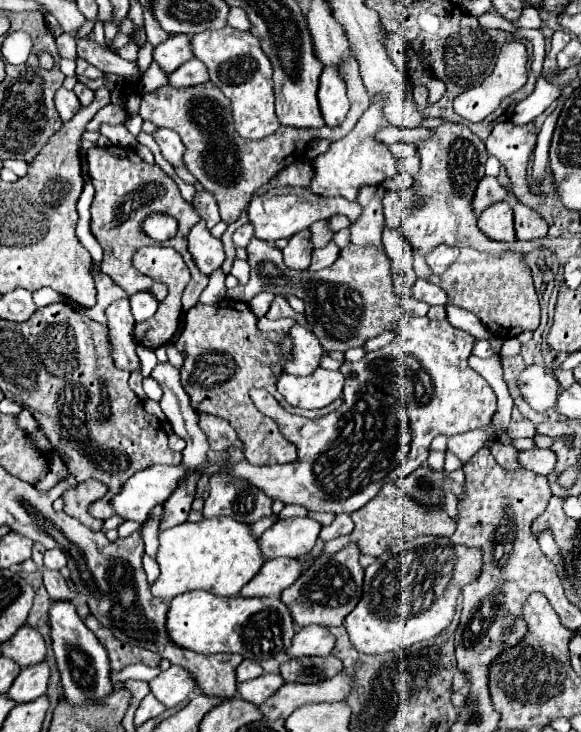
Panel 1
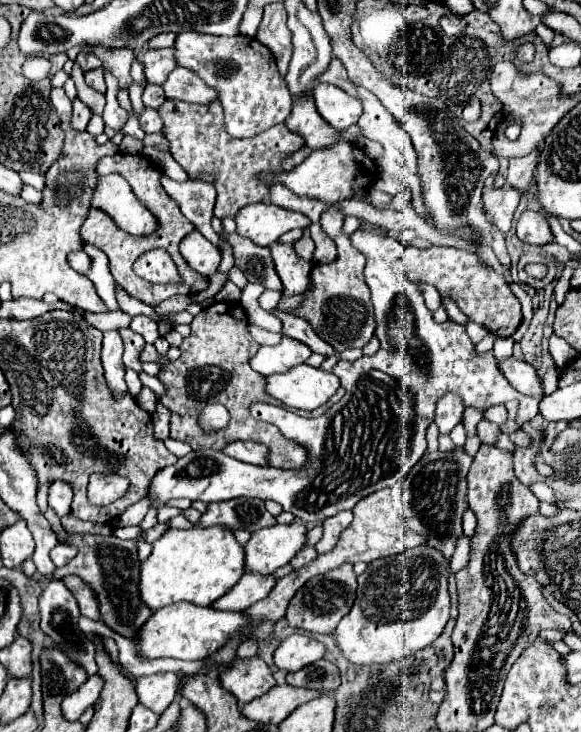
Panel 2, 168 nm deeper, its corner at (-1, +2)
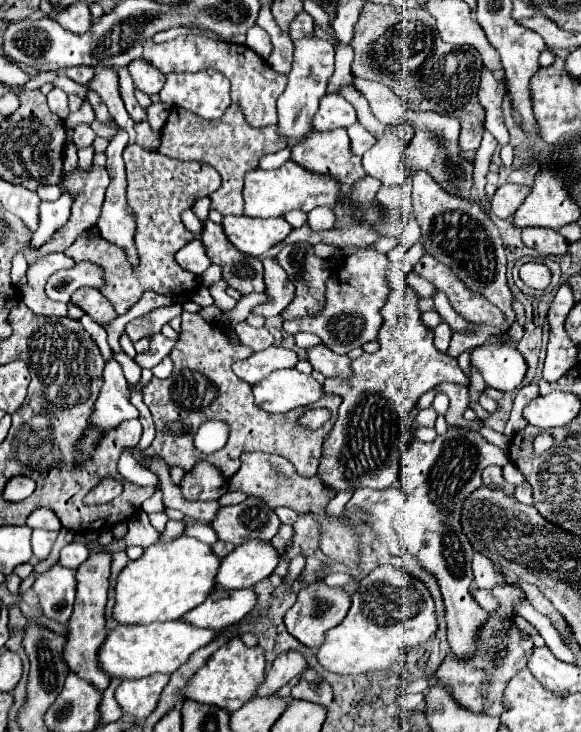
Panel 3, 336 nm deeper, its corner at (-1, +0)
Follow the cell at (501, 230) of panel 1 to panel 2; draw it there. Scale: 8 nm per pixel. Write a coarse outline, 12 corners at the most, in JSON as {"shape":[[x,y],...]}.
{"shape":[[505,186],[483,192],[485,212],[509,232],[521,190]]}

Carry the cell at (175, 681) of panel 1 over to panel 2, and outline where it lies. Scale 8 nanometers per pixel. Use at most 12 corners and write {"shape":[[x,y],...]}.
{"shape":[[173,672],[135,680],[139,704],[161,714],[173,702]]}

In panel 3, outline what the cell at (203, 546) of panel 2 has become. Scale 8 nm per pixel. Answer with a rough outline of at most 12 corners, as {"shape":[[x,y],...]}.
{"shape":[[197,538],[145,548],[117,578],[119,624],[175,620],[217,586]]}

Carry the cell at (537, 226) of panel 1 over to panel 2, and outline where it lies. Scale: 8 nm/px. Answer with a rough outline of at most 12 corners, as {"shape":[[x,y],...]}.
{"shape":[[527,210],[517,222],[517,238],[543,246],[553,232],[541,212]]}

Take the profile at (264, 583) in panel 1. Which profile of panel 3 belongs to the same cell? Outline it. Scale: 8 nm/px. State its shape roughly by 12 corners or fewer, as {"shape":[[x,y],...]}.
{"shape":[[251,588],[215,590],[185,622],[221,630],[257,604]]}

